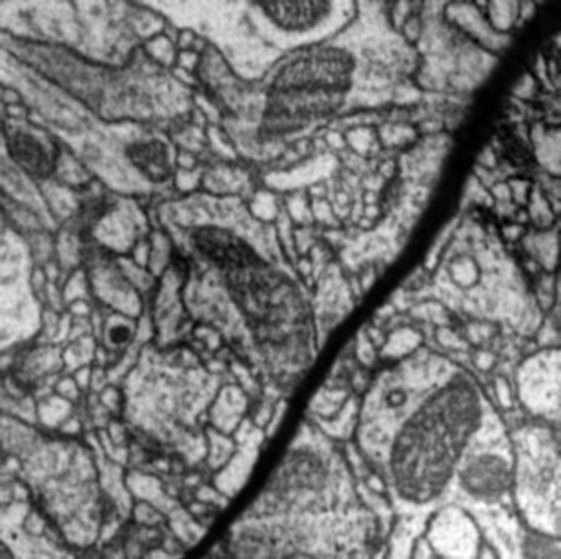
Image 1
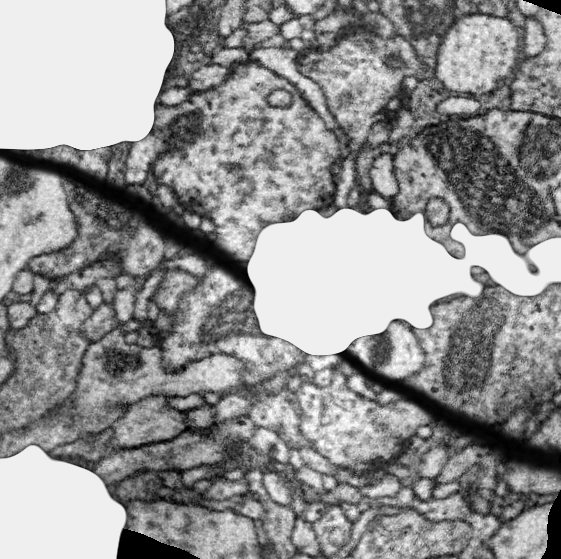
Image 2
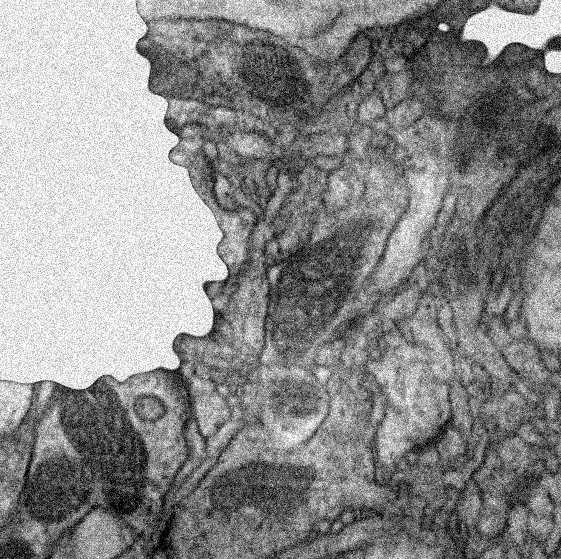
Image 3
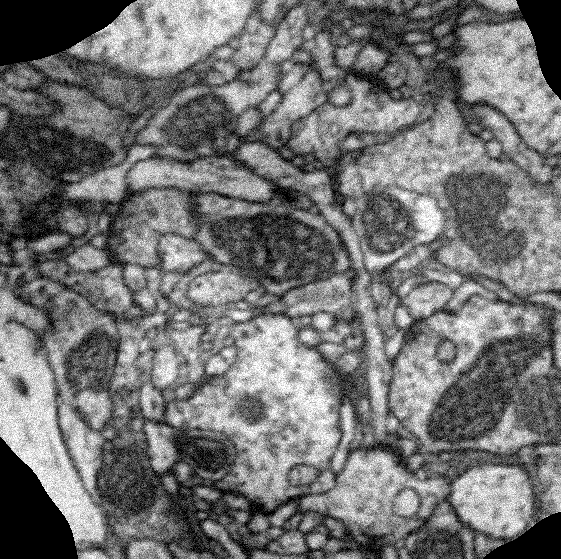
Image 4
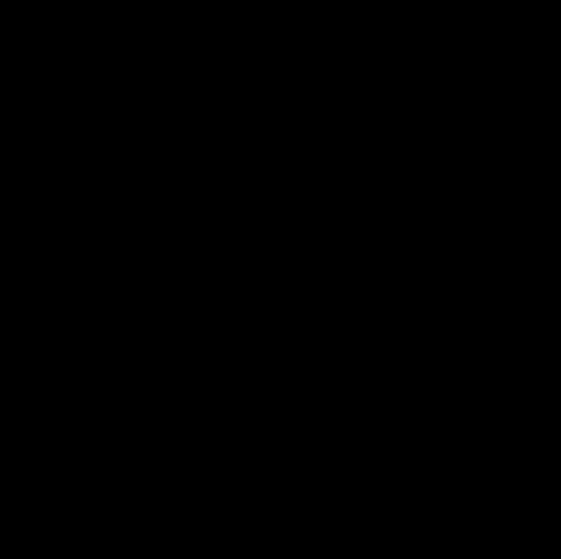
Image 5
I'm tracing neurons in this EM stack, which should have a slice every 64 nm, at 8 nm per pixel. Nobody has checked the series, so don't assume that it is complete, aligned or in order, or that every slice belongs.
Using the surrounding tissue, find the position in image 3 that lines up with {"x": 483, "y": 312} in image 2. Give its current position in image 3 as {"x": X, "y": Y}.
{"x": 225, "y": 485}

